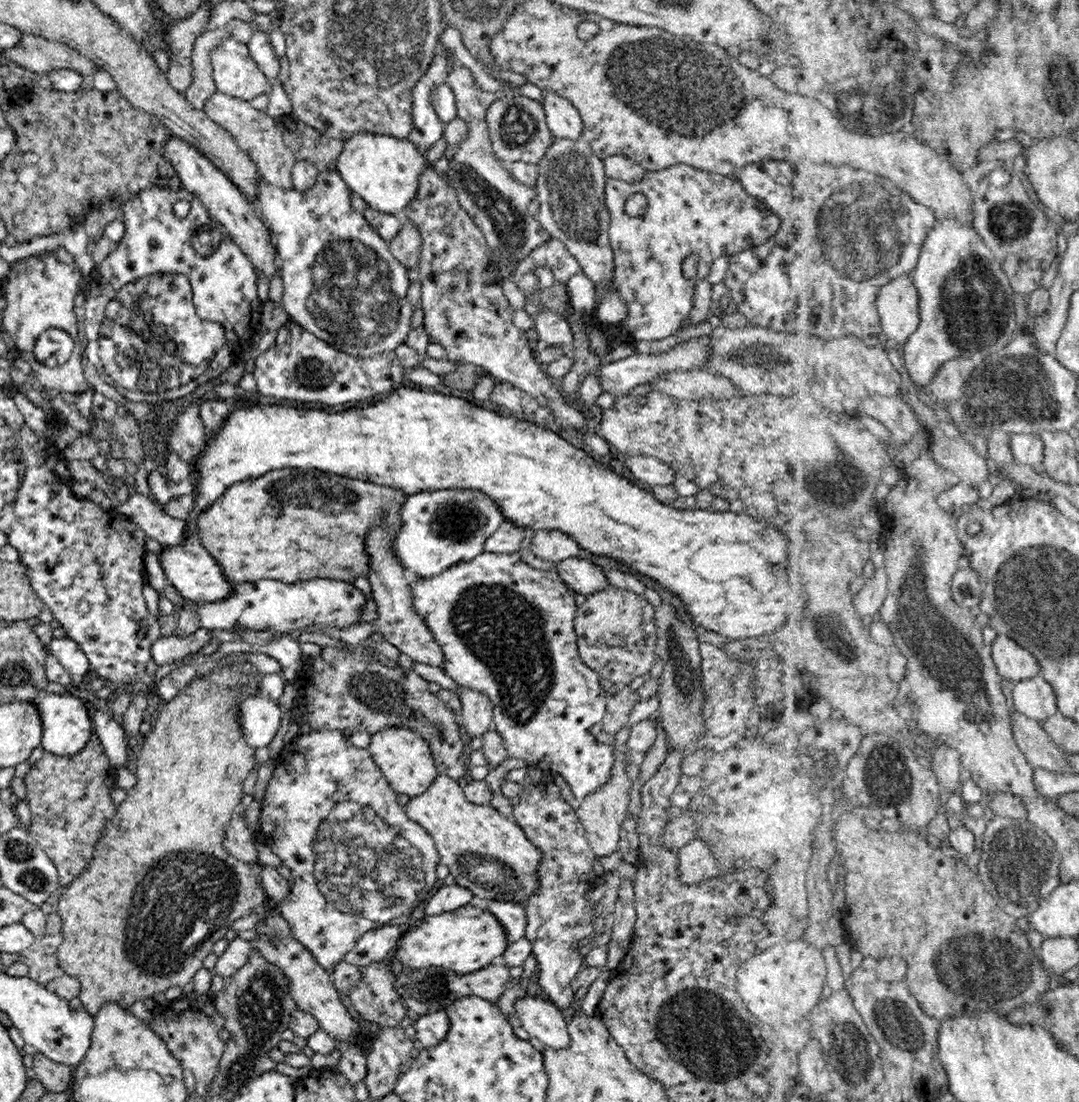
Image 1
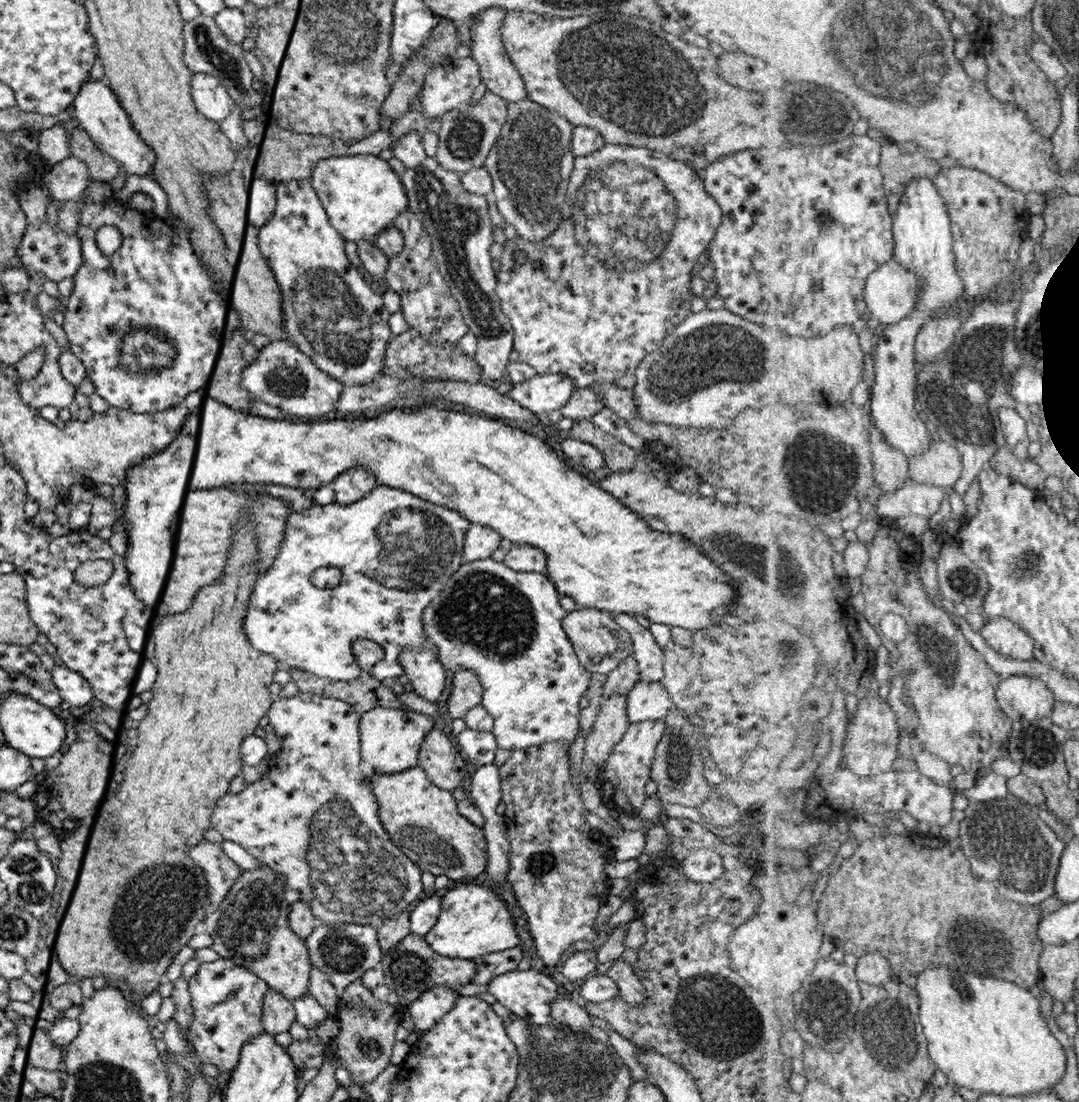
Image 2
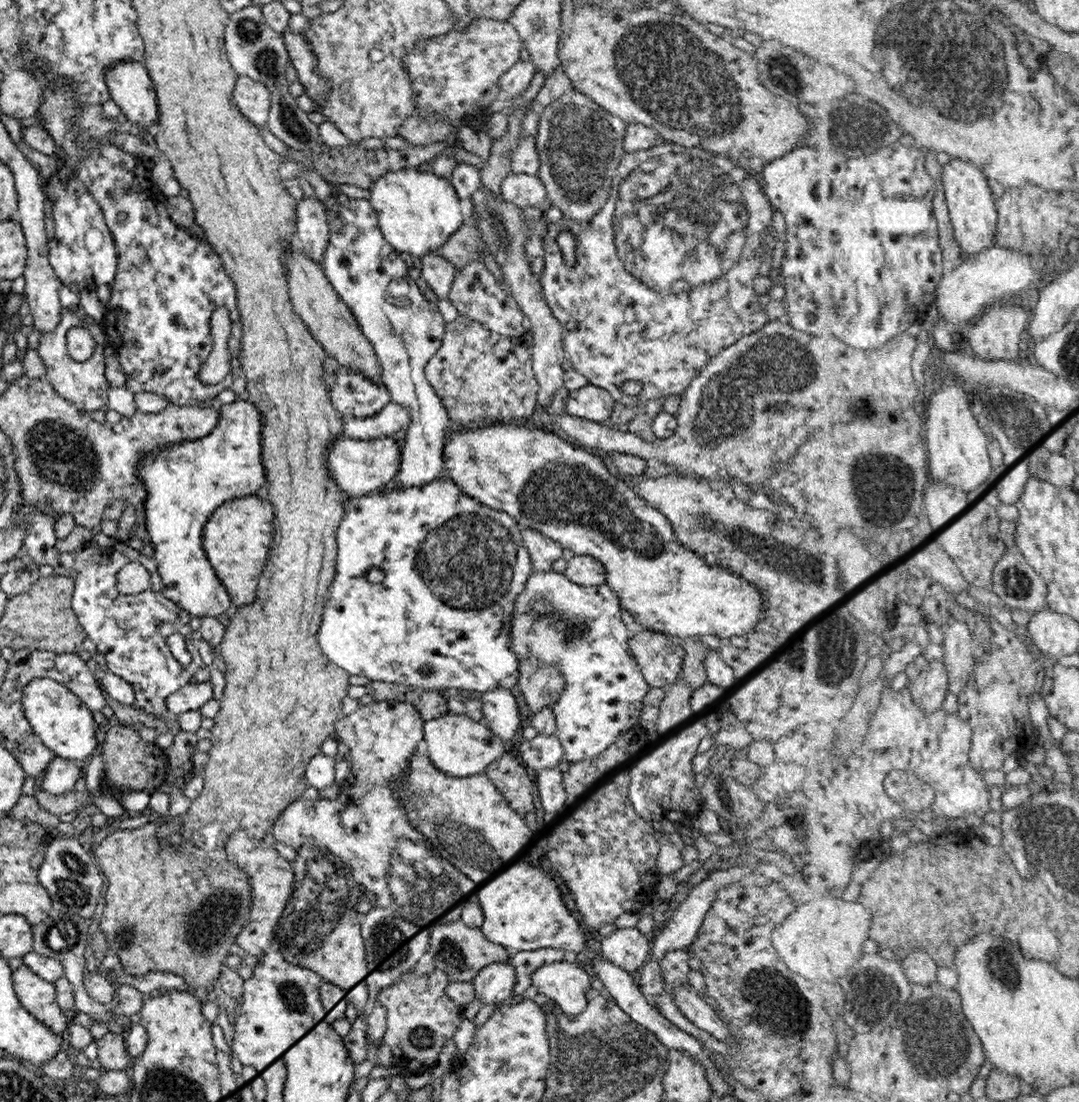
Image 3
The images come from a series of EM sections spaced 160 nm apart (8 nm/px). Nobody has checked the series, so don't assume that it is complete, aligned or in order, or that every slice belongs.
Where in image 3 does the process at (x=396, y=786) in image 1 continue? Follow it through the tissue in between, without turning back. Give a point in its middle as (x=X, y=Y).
(x=458, y=746)

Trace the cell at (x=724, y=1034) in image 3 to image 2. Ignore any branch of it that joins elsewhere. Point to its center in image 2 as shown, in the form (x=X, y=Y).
(x=630, y=990)

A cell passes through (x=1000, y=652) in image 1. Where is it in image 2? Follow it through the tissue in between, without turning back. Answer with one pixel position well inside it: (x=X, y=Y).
(x=1005, y=636)

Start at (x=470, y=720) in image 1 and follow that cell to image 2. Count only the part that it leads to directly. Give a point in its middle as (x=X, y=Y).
(x=467, y=692)

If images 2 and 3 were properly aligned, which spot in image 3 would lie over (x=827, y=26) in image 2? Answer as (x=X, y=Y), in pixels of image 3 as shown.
(x=878, y=31)

